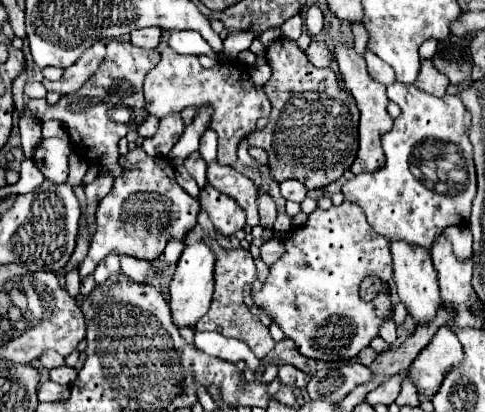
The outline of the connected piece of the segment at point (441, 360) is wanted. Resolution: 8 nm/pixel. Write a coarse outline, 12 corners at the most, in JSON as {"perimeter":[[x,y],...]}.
{"perimeter":[[441,328],[409,366],[419,394],[433,396],[463,348]]}

